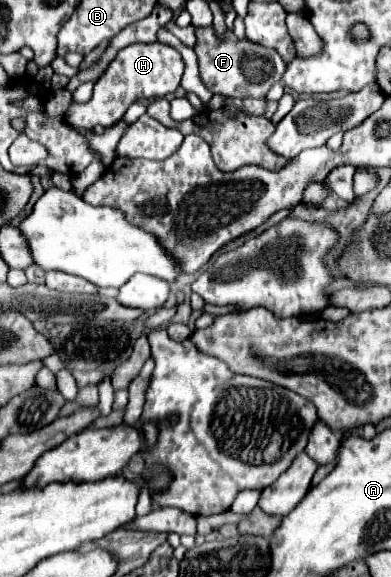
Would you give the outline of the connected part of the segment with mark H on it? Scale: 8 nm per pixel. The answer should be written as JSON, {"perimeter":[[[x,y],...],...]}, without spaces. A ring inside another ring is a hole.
{"perimeter":[[[162,42],[130,44],[118,52],[118,56],[110,62],[106,72],[96,80],[90,102],[72,104],[64,118],[74,126],[84,126],[84,128],[92,128],[96,124],[104,128],[112,126],[124,116],[130,104],[144,98],[148,100],[148,98],[162,98],[166,94],[172,94],[180,86],[182,72],[184,72],[184,62],[176,48]]]}

